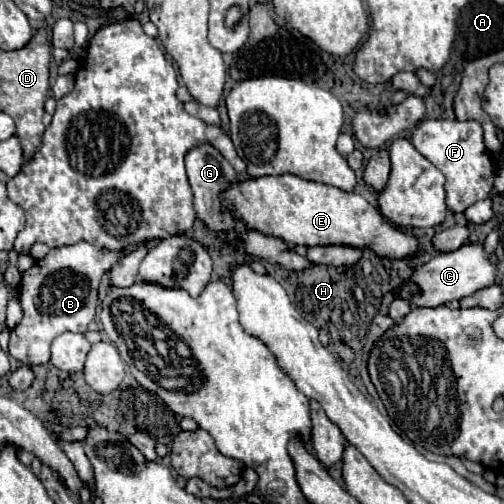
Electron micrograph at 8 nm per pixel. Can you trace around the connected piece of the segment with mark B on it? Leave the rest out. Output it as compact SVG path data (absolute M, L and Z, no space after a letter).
M77 243L71 247L51 249L43 259L35 261L33 267L21 277L19 303L23 309L23 319L15 329L11 329L9 355L29 367L47 365L49 345L57 335L65 331L85 333L87 325L95 317L99 281L119 257L119 253L97 251L89 243Z

